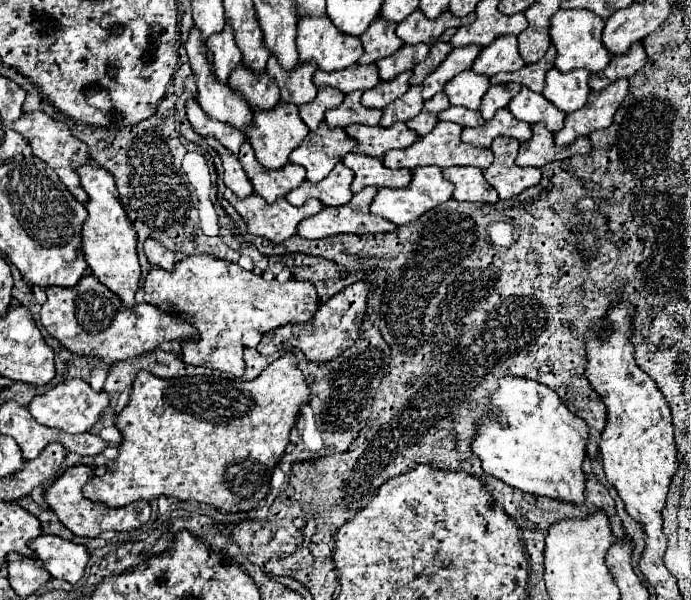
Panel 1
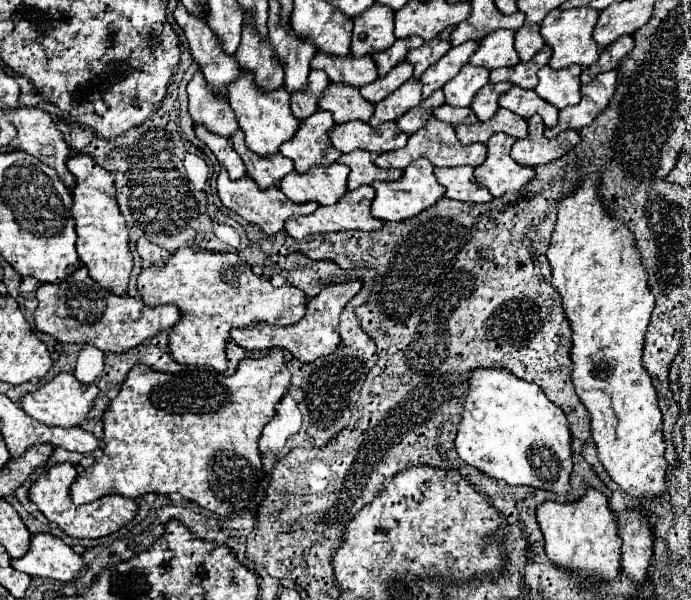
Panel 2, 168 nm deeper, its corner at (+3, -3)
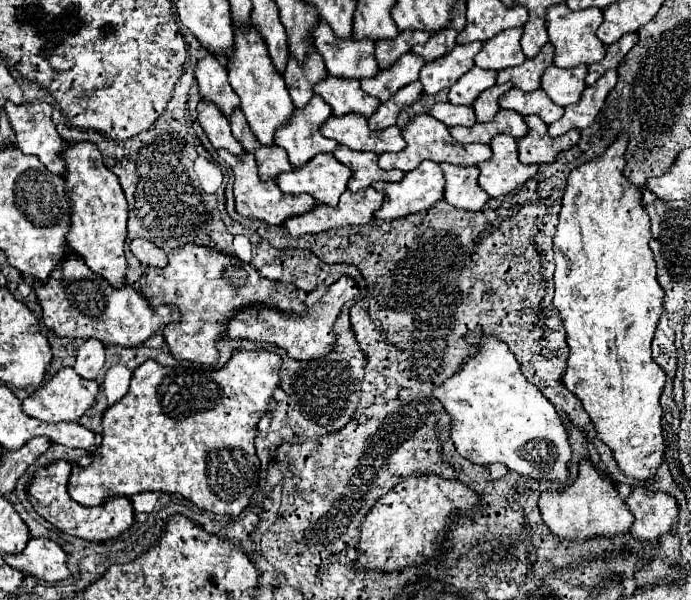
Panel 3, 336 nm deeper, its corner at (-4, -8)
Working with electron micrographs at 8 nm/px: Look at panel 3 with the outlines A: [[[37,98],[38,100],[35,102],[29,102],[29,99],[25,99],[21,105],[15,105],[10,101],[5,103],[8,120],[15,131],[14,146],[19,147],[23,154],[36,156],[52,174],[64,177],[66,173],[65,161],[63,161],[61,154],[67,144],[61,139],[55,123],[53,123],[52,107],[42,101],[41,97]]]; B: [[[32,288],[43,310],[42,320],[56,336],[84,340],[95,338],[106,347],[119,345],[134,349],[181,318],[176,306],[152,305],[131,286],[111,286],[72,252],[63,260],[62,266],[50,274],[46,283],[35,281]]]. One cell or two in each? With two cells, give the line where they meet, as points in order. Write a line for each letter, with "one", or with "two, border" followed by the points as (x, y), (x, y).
A: one
B: one

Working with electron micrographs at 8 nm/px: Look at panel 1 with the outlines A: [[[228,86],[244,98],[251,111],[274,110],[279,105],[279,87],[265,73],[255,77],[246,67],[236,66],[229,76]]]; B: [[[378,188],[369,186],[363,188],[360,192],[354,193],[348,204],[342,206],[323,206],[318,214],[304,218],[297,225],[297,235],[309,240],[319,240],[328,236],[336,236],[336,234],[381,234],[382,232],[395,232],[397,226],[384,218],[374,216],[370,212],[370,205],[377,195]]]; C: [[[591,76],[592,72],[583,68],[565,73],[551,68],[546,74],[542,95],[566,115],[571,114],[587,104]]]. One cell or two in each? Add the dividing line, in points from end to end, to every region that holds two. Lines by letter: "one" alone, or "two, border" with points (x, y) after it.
A: one
B: one
C: one

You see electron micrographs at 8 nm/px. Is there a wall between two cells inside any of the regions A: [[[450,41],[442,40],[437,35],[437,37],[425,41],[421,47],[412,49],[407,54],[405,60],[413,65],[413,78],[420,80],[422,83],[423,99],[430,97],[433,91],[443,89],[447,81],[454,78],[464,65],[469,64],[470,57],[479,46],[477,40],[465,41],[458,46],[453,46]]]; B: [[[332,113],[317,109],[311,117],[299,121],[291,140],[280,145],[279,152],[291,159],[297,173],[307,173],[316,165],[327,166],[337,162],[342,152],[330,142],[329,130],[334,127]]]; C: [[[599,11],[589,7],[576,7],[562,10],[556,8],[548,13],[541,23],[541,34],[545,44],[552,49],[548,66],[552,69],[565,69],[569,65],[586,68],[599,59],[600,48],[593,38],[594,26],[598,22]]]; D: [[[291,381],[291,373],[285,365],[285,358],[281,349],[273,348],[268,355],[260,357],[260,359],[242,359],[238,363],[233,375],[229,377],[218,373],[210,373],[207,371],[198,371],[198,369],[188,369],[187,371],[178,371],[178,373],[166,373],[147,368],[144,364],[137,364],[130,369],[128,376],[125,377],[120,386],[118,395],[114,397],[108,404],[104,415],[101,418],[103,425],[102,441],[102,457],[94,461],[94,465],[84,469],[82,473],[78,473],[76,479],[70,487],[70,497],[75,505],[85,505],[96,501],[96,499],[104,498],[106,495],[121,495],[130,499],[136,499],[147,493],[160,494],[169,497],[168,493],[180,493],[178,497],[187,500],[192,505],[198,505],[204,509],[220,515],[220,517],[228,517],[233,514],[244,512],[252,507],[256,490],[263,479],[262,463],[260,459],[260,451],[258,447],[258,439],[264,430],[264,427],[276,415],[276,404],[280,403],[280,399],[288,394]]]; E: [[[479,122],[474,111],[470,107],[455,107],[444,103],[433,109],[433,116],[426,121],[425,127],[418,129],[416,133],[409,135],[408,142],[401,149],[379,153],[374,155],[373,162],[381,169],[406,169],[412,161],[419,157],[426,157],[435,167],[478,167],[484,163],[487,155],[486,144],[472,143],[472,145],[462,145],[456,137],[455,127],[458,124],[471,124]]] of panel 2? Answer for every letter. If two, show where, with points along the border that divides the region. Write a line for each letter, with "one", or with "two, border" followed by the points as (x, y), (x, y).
A: two, border (452, 45), (435, 63), (418, 79)
B: one
C: one
D: one
E: two, border (433, 116), (448, 122), (454, 128)

